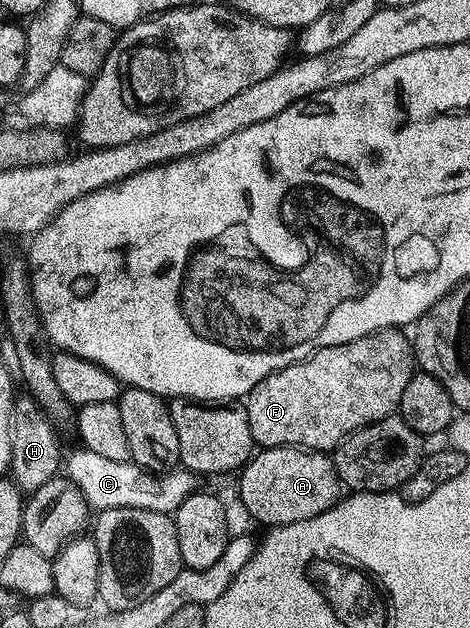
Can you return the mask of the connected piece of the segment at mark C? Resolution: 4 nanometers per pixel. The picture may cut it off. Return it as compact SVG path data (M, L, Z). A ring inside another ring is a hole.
M77 448L76 451L69 457L66 457L63 472L66 479L73 485L73 487L80 491L85 499L85 503L89 505L90 509L94 511L101 511L103 509L141 509L141 510L155 510L156 513L163 513L170 515L176 513L177 508L189 496L193 490L193 485L189 480L193 478L192 473L186 469L179 468L168 473L154 474L139 467L133 461L124 461L102 457L94 451L89 451L86 448Z

